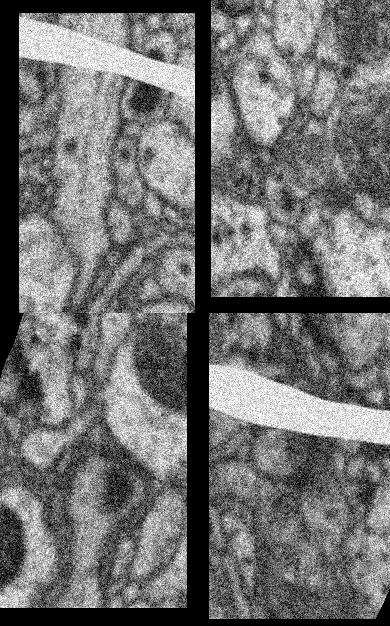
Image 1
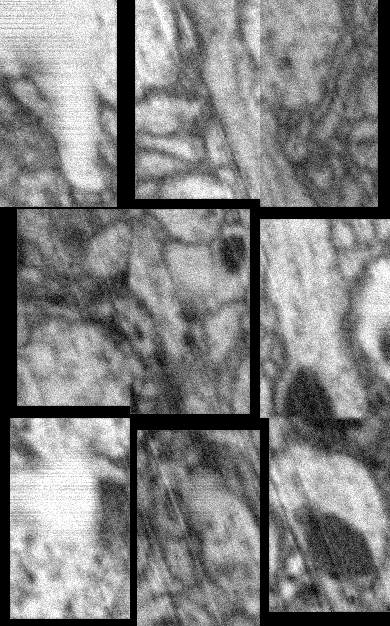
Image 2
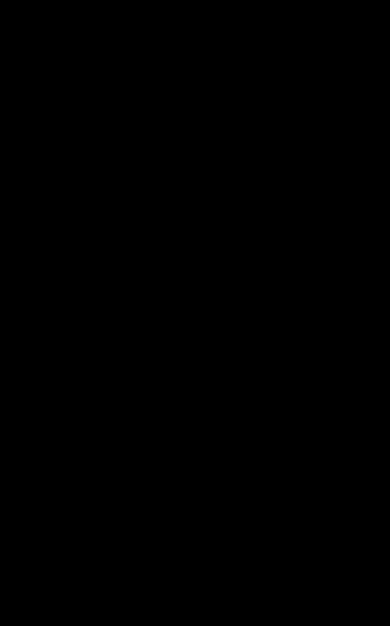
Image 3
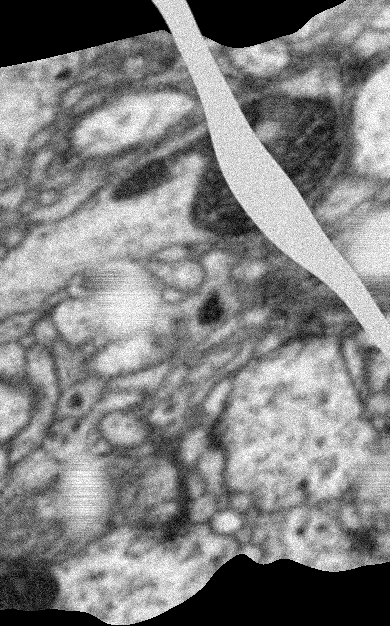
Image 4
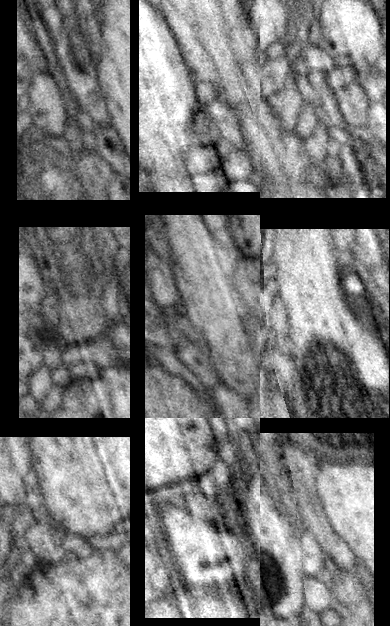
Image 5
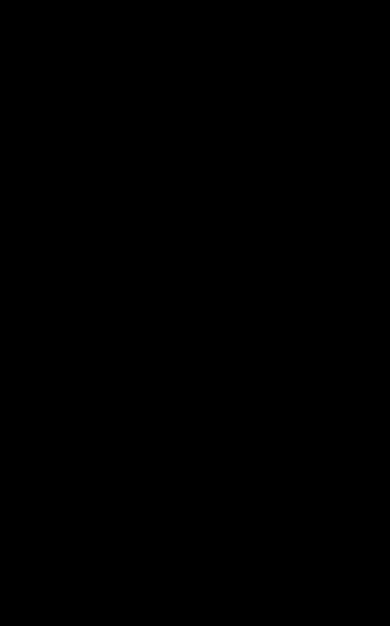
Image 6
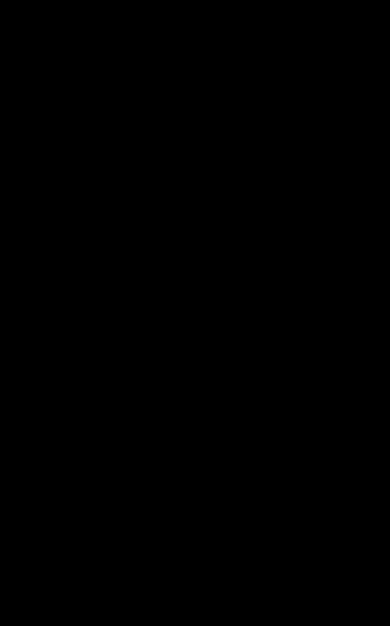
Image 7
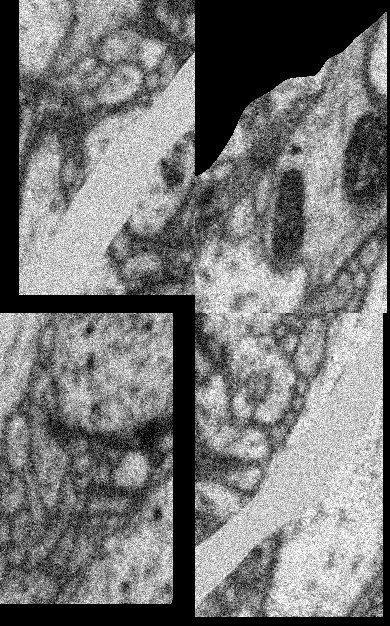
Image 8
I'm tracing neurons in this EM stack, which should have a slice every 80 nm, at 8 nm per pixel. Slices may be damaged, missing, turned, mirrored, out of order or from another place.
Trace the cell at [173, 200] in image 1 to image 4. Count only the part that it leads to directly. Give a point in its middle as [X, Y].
[77, 321]

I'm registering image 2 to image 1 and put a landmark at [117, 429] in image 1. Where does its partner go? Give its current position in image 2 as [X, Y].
[345, 461]

